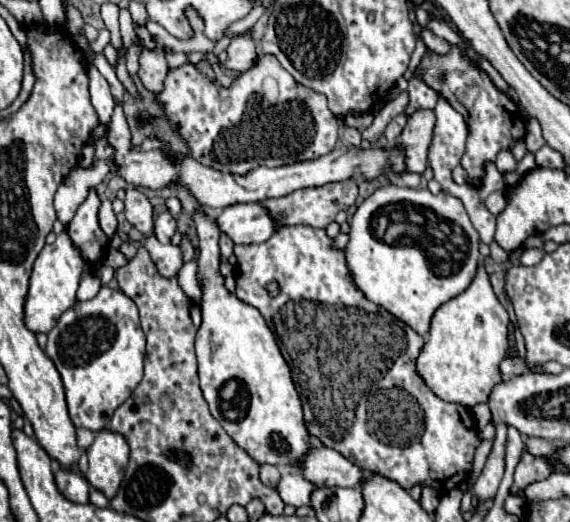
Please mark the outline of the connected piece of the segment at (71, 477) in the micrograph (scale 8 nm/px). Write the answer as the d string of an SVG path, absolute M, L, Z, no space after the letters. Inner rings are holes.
M59 470L55 474L57 480L57 488L59 492L77 504L89 504L89 482L85 480L85 476L73 472L73 470Z

